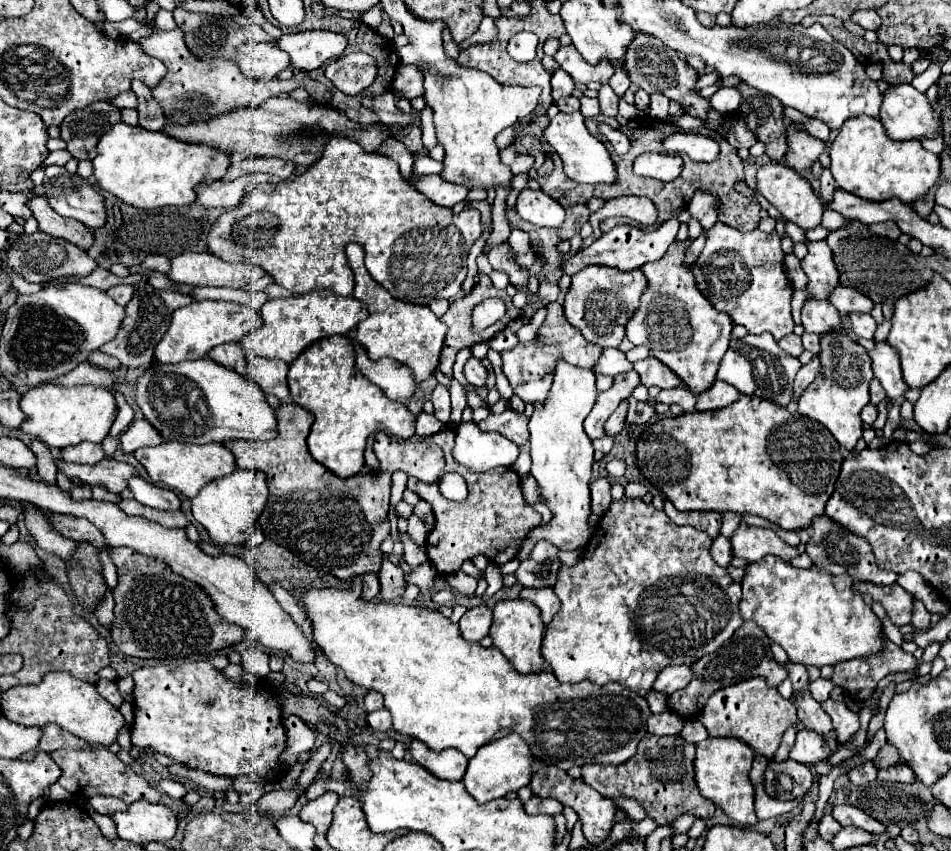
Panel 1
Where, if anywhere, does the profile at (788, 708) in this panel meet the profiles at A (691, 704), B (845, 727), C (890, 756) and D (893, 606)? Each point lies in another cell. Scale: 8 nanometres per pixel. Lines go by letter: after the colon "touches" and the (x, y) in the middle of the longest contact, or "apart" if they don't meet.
A: touches (732, 684)
B: apart
C: apart
D: apart

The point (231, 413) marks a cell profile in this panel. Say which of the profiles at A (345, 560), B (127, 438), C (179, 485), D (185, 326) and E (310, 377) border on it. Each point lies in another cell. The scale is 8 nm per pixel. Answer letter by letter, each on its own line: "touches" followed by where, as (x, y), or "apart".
A: touches (258, 440)
B: touches (154, 428)
C: touches (192, 442)
D: touches (180, 361)
E: apart

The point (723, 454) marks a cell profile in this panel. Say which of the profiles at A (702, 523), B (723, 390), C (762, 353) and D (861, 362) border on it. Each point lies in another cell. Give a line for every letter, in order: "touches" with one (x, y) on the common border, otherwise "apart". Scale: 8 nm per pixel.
A: touches (692, 510)
B: touches (719, 408)
C: touches (764, 398)
D: touches (824, 427)

